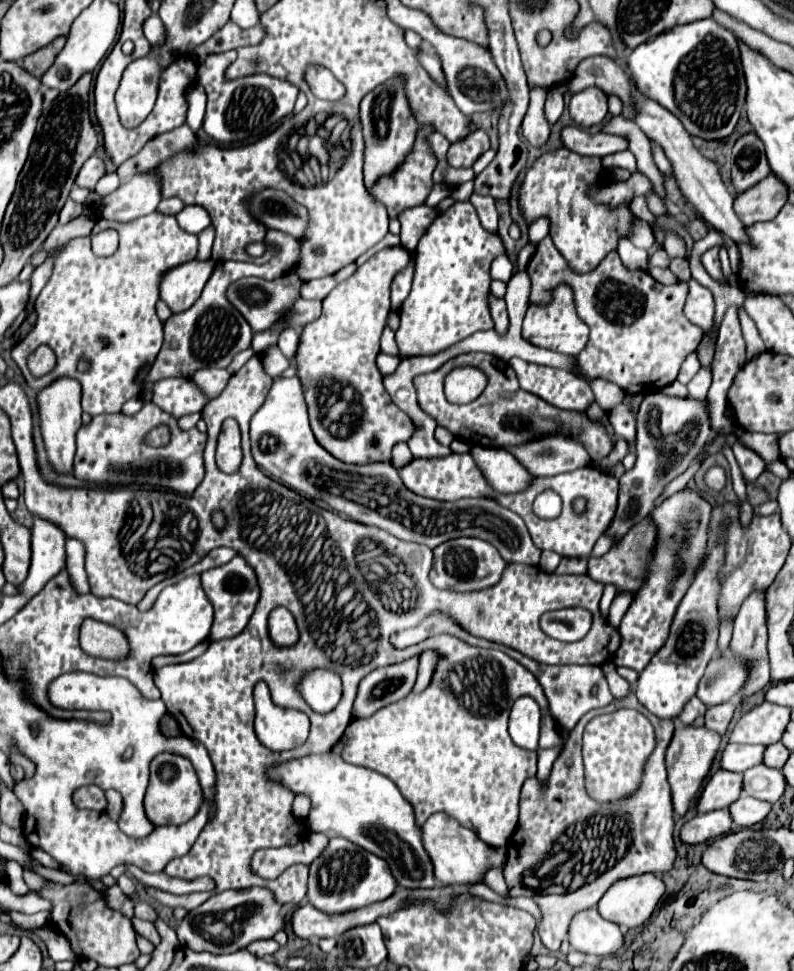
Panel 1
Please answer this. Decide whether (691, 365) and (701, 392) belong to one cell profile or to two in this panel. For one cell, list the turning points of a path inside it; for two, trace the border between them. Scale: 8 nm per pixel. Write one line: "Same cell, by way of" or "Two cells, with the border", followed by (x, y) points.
Two cells, with the border (686, 385), (693, 379), (693, 376), (695, 376), (695, 374), (699, 371), (699, 368), (702, 365)

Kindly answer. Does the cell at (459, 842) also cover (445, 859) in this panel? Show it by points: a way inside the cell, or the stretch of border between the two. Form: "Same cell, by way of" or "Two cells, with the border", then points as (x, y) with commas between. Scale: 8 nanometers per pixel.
Same cell, by way of (449, 850)

